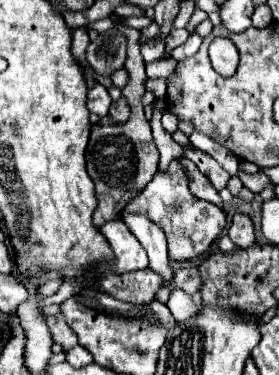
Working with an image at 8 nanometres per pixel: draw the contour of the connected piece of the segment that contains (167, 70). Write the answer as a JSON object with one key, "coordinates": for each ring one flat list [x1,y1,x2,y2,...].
{"coordinates":[[164,58,164,60,158,60,158,62,146,64,146,76,148,78,168,78,174,72,176,64,178,62,174,58]]}

